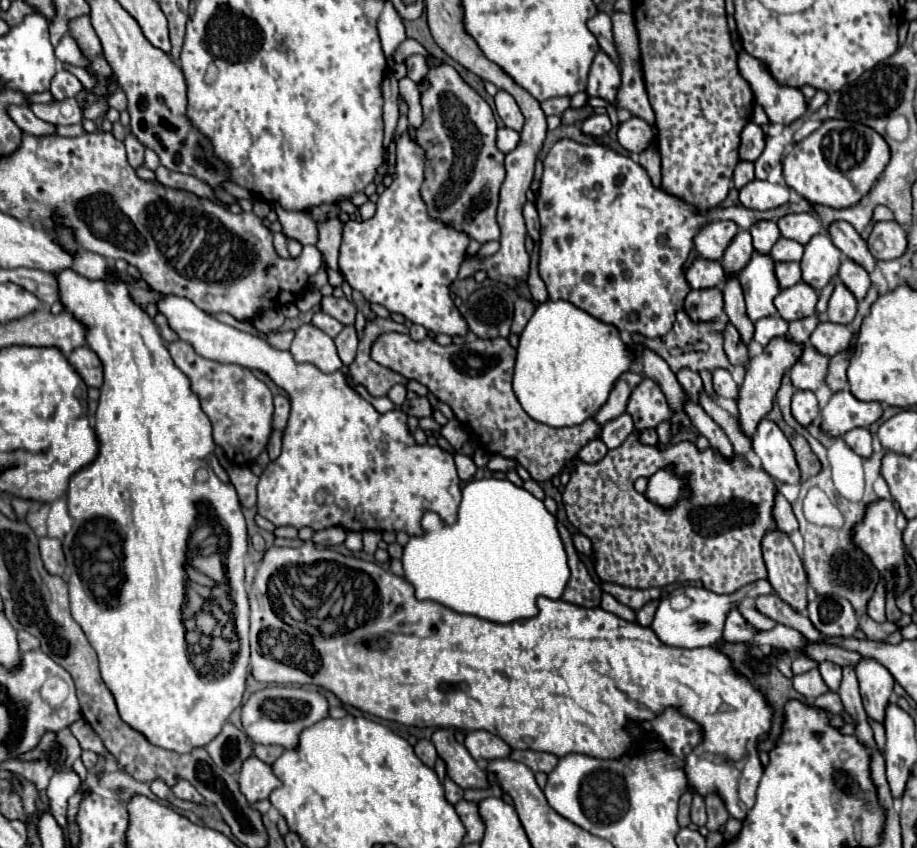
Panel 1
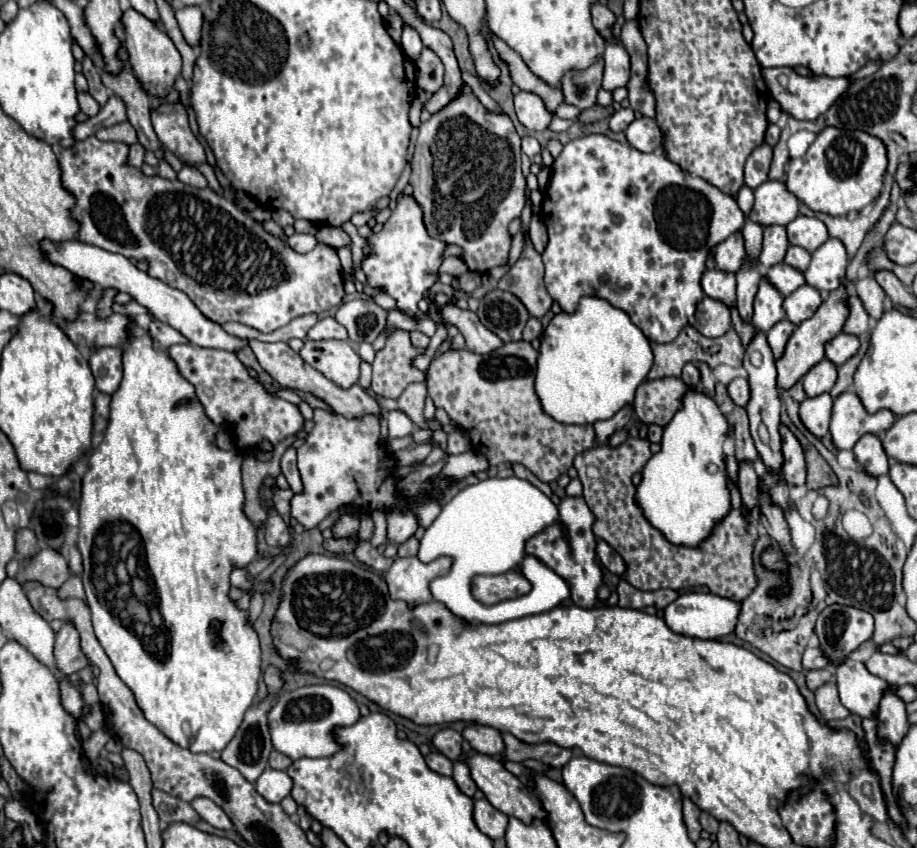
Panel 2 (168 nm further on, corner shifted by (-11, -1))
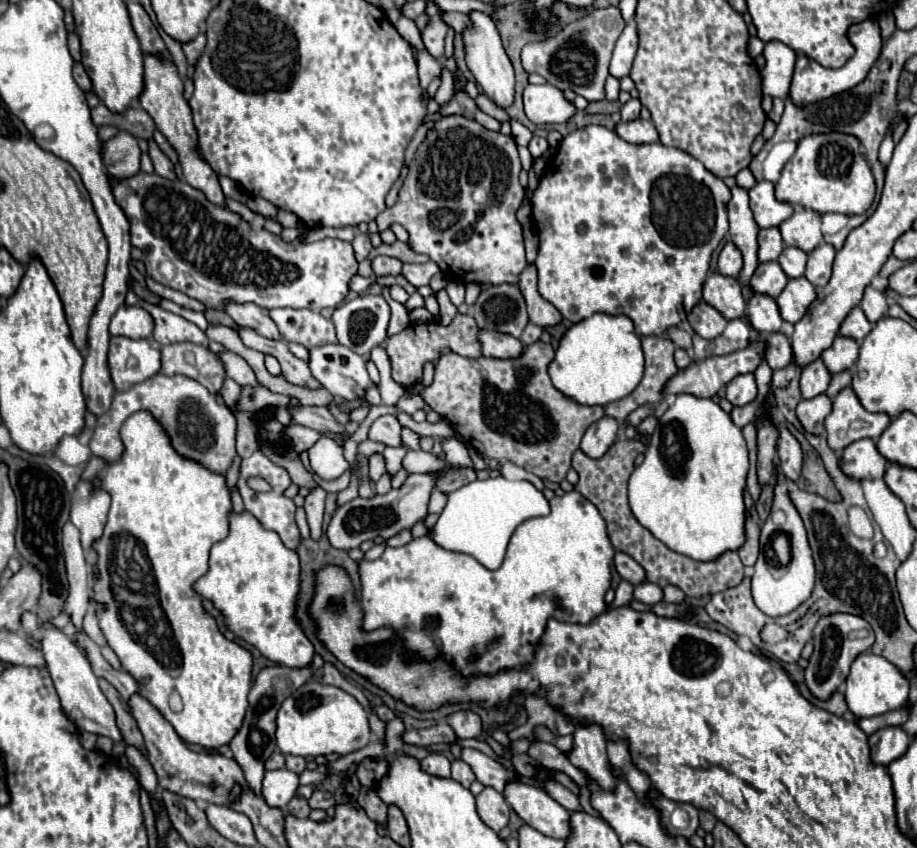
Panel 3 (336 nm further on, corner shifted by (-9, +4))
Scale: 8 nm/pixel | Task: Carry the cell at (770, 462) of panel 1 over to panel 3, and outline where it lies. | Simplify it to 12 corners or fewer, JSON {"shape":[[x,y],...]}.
{"shape":[[780,427],[778,465],[790,481],[802,471],[802,449],[786,427]]}

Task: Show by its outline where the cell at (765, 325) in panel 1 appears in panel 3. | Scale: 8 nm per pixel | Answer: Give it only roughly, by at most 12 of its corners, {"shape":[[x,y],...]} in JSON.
{"shape":[[784,333],[766,339],[766,363],[784,369],[792,347]]}

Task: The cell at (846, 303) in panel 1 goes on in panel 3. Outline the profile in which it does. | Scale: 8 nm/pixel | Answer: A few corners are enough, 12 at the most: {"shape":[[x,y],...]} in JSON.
{"shape":[[860,307],[848,313],[840,335],[860,341],[872,325]]}

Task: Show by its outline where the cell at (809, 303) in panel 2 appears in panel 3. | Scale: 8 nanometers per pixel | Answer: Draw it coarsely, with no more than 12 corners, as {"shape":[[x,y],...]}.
{"shape":[[806,277],[788,281],[776,297],[782,319],[796,323],[814,299]]}

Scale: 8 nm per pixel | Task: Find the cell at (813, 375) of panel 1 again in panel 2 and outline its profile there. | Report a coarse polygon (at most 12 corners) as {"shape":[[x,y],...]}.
{"shape":[[828,358],[802,378],[810,398],[830,392],[836,364]]}

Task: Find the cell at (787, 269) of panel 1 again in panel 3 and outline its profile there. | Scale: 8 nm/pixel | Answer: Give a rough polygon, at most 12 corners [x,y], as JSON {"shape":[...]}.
{"shape":[[776,261],[760,263],[750,279],[754,293],[776,299],[788,277]]}

